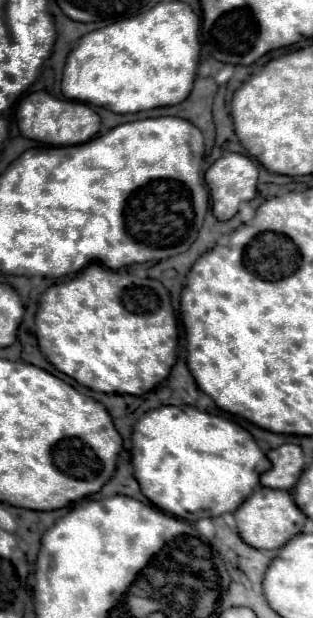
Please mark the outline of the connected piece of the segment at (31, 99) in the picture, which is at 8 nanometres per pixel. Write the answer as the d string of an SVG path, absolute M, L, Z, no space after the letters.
M31 93L27 99L23 99L17 107L17 125L23 137L37 139L49 145L79 145L95 137L101 127L99 115L87 107L85 103L77 101L59 101L49 97L47 93Z

